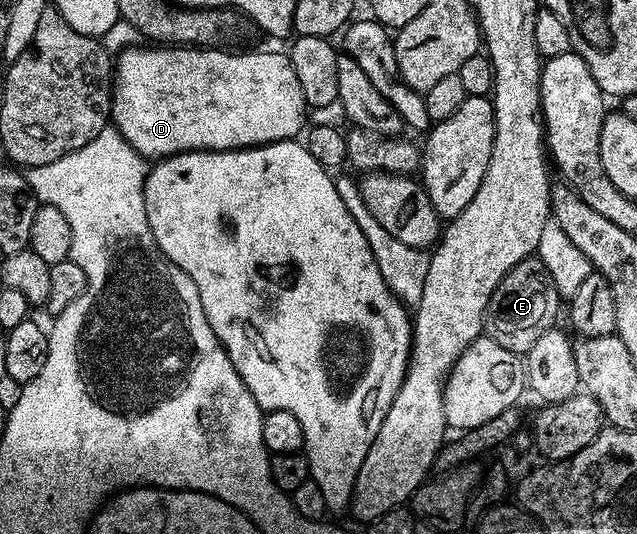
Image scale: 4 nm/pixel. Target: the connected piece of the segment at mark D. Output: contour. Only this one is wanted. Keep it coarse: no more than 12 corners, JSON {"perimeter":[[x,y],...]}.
{"perimeter":[[128,47],[112,118],[145,157],[295,140],[280,51]]}

